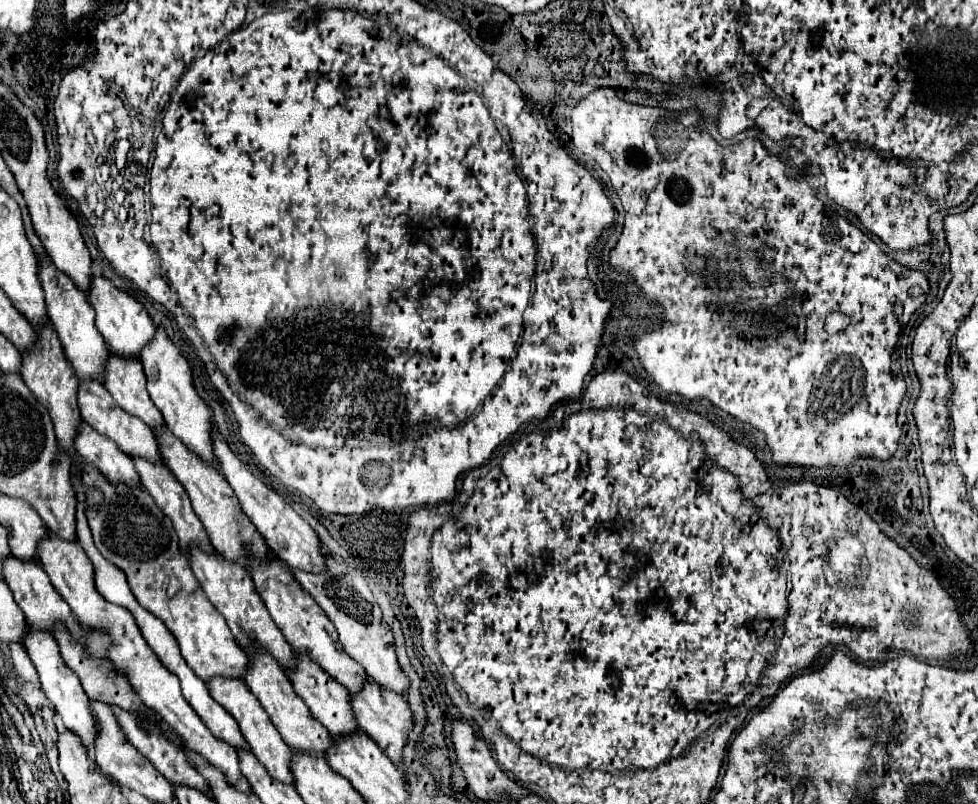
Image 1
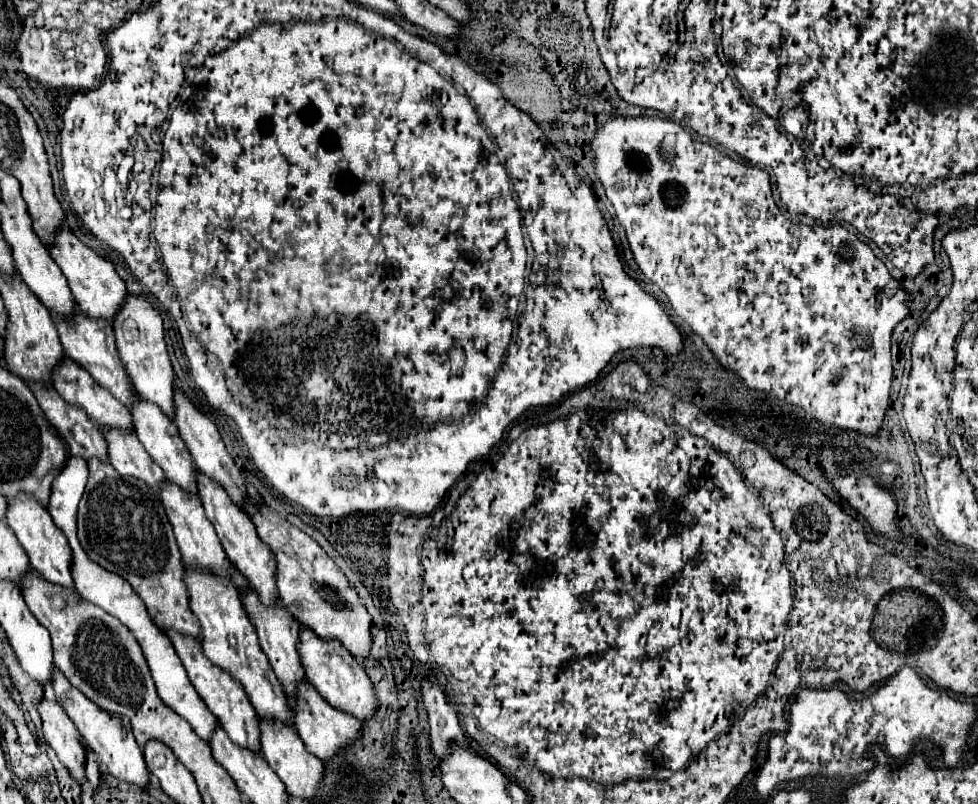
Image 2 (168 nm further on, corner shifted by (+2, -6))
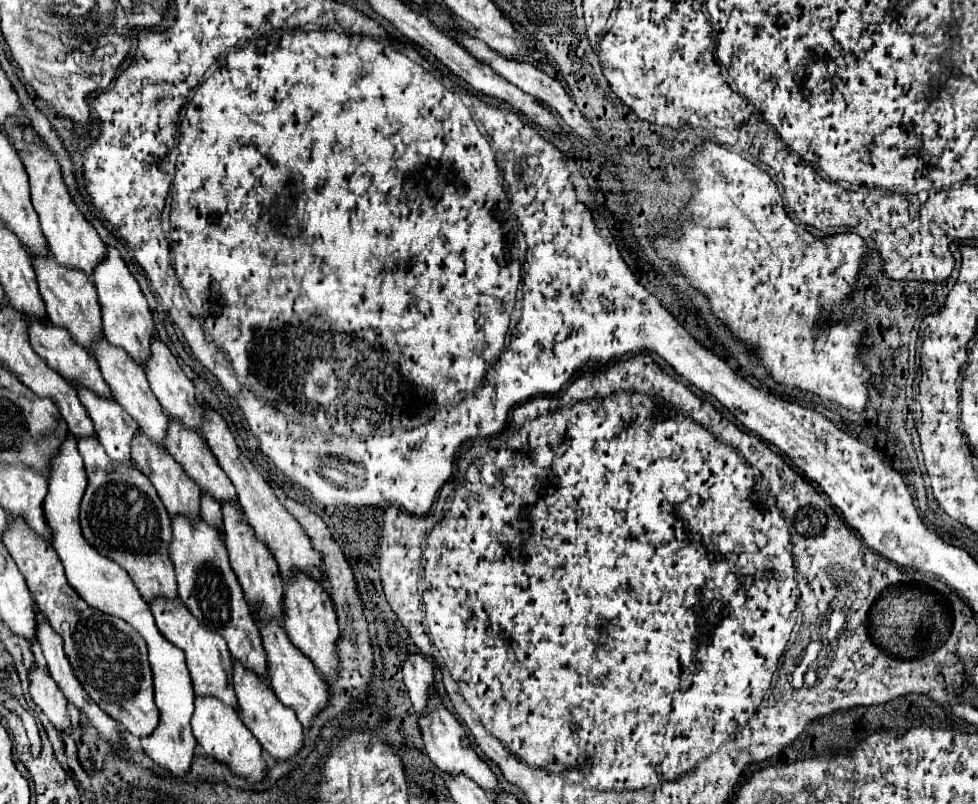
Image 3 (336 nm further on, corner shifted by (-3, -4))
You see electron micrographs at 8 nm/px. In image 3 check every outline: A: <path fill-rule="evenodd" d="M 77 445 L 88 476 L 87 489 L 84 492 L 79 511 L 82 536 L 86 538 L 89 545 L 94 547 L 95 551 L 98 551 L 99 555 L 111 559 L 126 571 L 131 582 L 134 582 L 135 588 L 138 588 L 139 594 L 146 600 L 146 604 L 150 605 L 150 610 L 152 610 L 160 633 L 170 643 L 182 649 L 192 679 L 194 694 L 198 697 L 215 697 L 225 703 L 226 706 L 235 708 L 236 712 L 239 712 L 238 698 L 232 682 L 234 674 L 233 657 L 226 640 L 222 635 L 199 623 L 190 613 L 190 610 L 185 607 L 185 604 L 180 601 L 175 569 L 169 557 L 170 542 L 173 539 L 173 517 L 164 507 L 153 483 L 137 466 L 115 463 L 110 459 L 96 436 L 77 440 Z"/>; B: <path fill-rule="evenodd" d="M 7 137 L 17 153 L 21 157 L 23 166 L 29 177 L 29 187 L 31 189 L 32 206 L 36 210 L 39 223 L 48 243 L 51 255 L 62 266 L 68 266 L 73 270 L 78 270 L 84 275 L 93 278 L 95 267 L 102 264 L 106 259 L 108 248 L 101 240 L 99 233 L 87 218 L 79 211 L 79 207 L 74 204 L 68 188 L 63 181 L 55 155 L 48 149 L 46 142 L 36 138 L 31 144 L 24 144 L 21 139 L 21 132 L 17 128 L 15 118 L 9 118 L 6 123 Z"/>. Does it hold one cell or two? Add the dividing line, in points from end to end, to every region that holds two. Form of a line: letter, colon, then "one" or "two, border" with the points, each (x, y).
A: two, border (178, 598), (171, 599), (159, 596), (148, 603)
B: one

